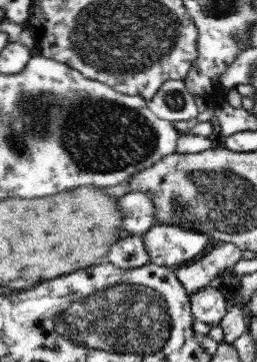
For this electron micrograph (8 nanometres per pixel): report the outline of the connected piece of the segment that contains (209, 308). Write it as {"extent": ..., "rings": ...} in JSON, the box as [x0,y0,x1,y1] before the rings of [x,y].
{"extent":[190,284,228,326],"rings":[[[215,284],[194,293],[190,297],[193,318],[208,326],[219,326],[228,313],[228,301]]]}

